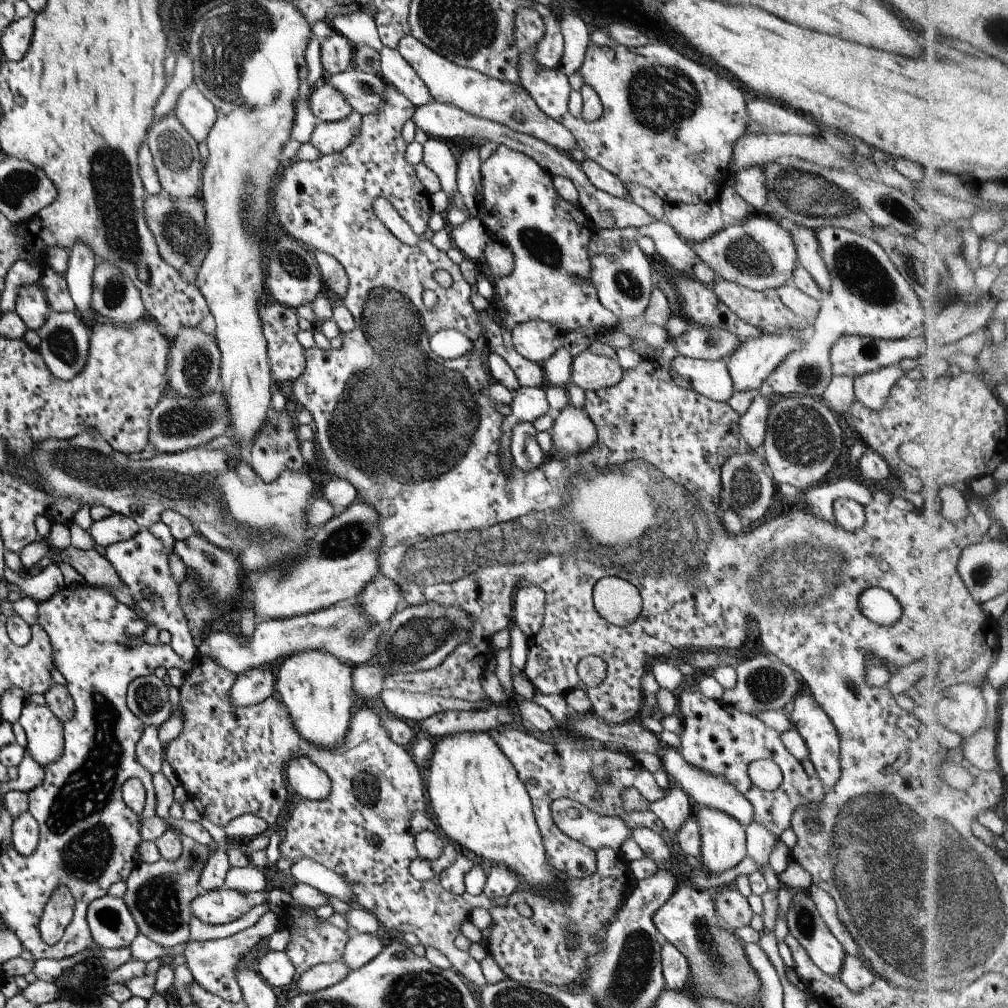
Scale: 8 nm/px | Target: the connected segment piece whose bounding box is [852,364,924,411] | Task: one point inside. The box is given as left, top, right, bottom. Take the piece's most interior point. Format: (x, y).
(870, 389)

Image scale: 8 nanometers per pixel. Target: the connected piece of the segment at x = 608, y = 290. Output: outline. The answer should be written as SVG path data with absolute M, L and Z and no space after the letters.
M636 228L598 229L588 242L588 255L592 272L587 282L596 288L598 301L619 321L628 321L644 314L654 283L650 260L636 243Z

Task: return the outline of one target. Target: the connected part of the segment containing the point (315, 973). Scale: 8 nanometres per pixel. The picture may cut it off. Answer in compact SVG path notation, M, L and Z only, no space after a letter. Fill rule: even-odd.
M341 959L332 963L319 963L295 976L296 986L302 993L315 992L338 983L350 972Z

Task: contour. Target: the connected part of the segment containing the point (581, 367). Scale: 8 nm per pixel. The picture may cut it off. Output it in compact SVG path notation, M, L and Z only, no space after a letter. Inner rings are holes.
M587 349L572 358L571 366L569 381L584 391L613 386L623 374L617 359L599 356Z

